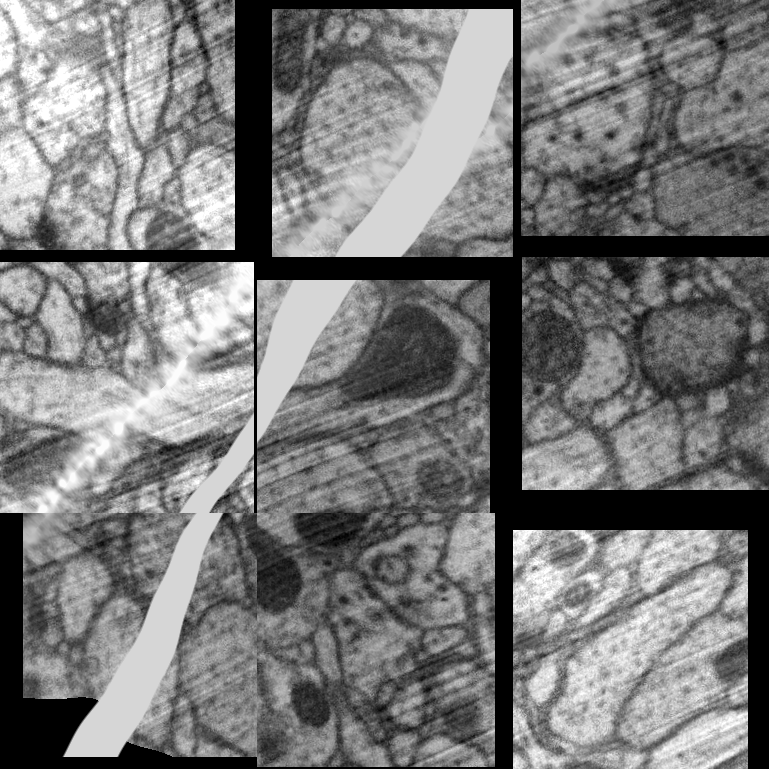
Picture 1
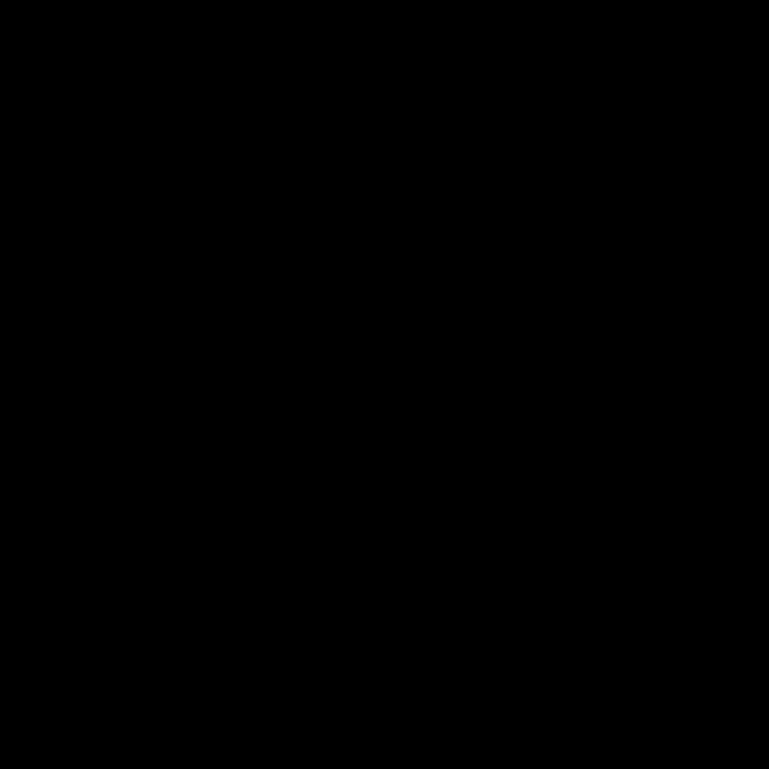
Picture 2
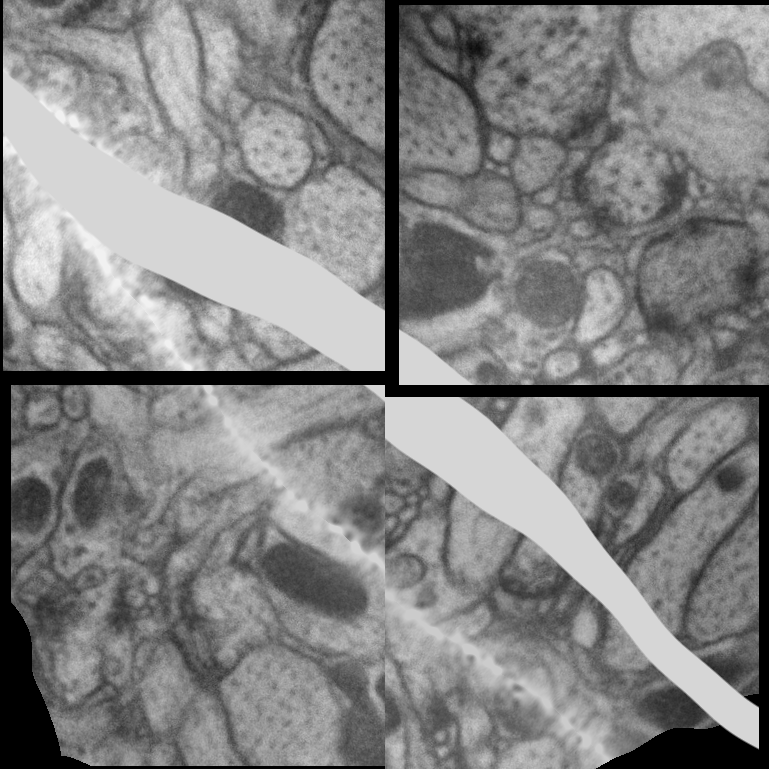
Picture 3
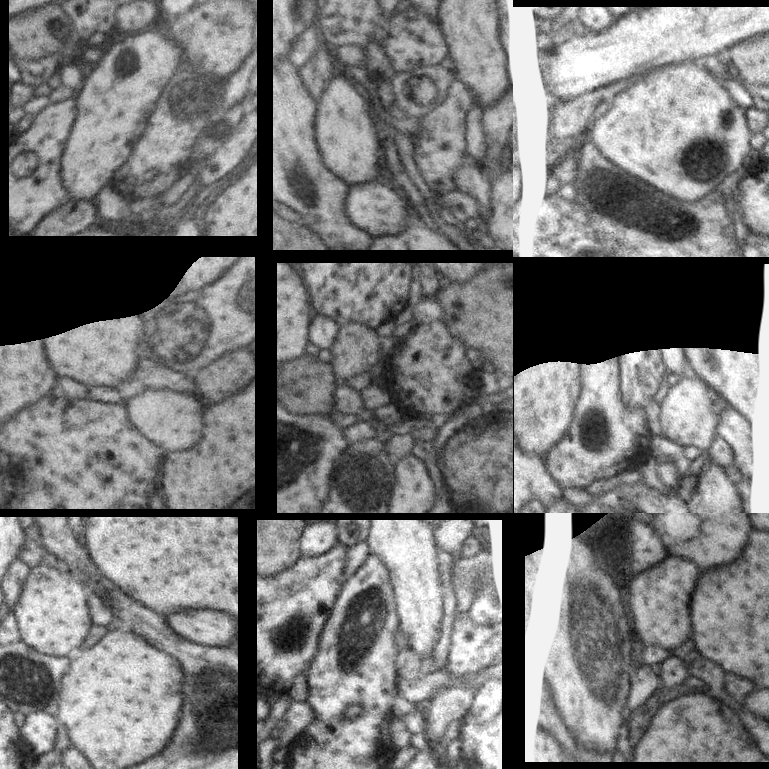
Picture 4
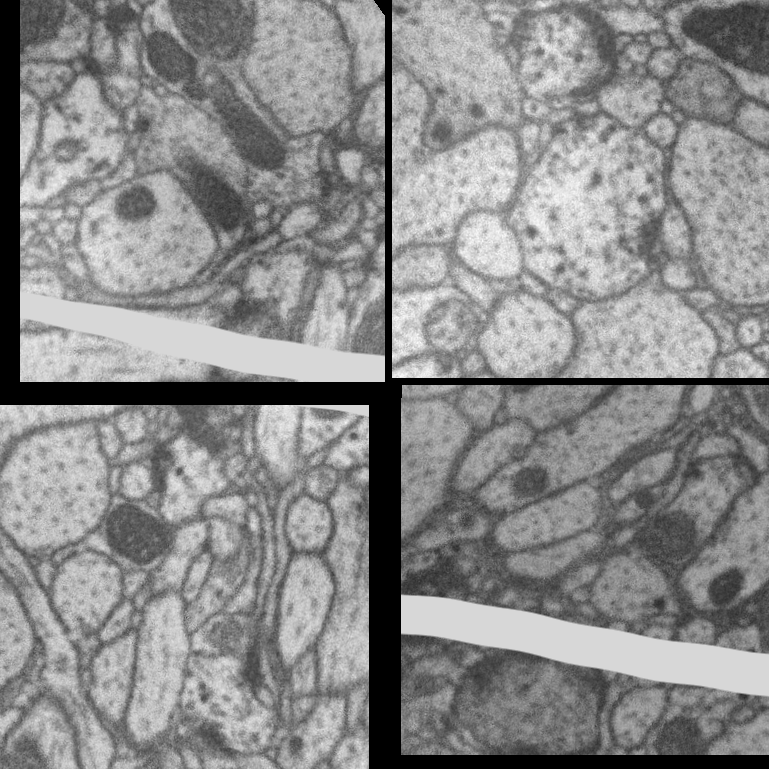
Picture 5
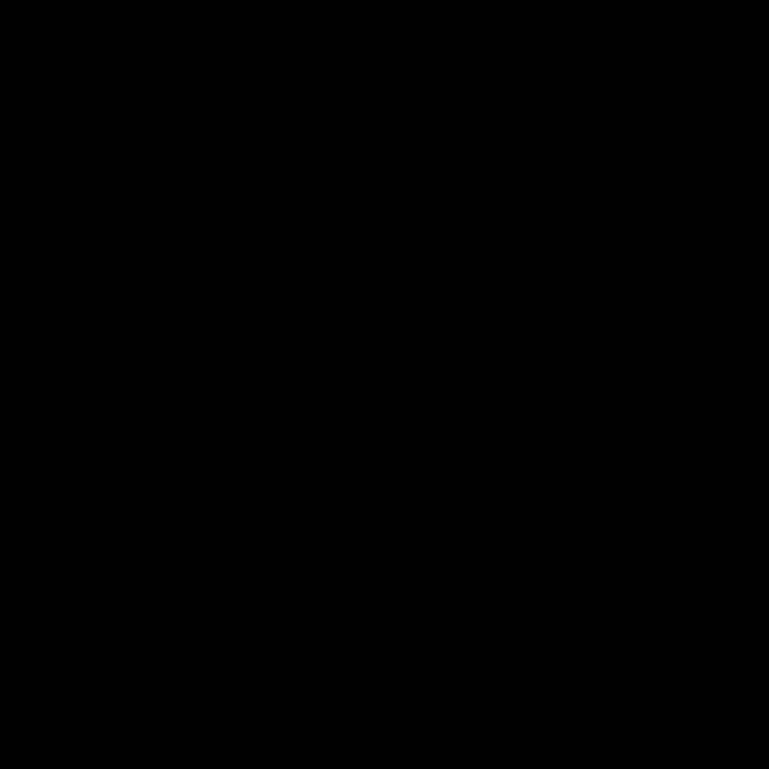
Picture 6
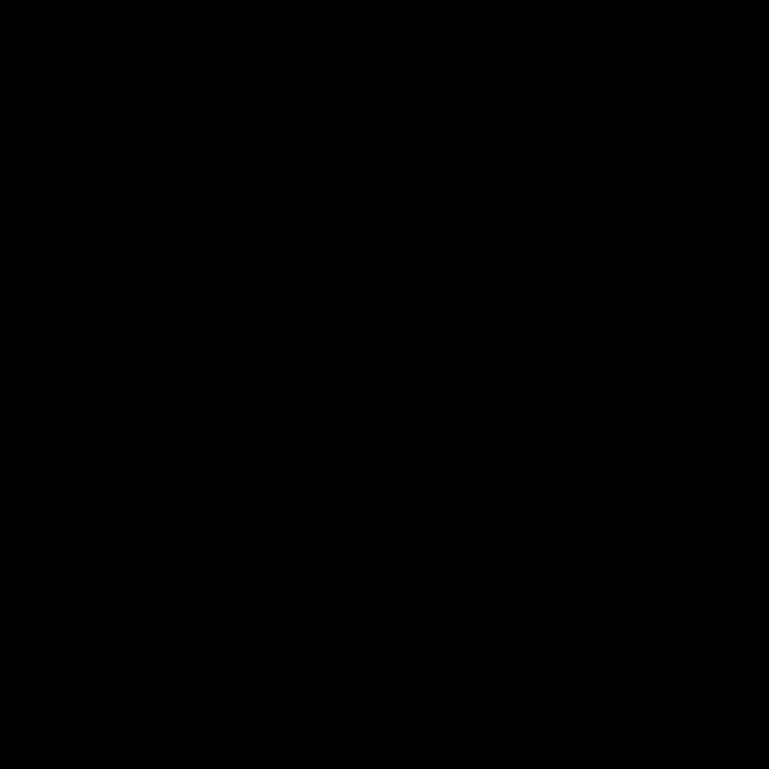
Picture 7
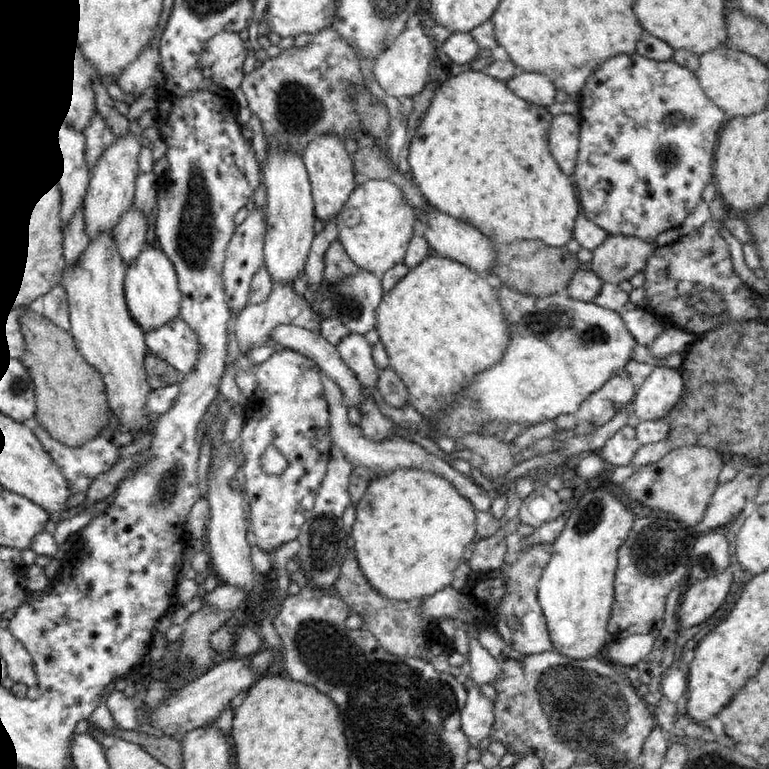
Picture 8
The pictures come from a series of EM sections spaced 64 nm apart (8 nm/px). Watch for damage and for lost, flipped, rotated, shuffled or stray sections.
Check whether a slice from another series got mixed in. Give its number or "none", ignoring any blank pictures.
none

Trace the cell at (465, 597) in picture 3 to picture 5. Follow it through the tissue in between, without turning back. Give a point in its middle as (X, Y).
(83, 117)

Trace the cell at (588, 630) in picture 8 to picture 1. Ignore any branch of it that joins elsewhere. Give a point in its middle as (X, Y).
(546, 480)

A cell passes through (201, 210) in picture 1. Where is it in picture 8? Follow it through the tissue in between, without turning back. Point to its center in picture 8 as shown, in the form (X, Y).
(376, 224)

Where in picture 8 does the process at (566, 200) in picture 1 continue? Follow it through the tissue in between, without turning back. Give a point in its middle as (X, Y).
(618, 259)

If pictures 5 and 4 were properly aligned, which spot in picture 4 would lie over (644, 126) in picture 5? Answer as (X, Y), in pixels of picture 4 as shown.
(339, 332)

